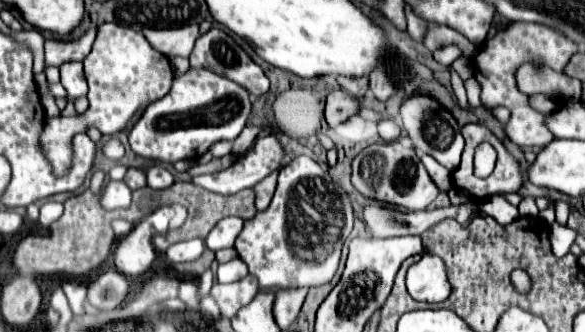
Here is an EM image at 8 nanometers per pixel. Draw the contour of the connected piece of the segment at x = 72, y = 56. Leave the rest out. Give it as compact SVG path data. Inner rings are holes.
M89 27L79 39L63 41L63 39L47 39L45 41L45 65L63 65L67 61L83 61L97 37L97 27Z

